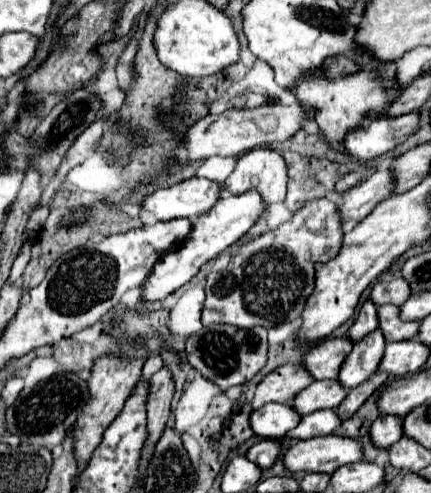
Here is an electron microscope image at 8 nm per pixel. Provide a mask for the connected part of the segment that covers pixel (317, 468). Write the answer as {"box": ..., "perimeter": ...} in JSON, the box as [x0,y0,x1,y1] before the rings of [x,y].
{"box":[285,436,363,474],"perimeter":[[[317,436],[297,440],[285,454],[285,466],[291,472],[325,472],[333,474],[345,464],[363,460],[363,444],[349,436]]]}

